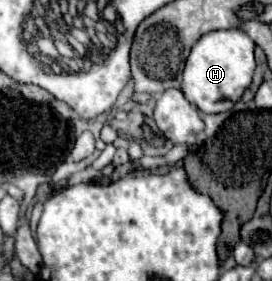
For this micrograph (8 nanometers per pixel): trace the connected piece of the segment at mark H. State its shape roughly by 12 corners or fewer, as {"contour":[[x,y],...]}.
{"contour":[[205,33],[181,91],[203,113],[229,111],[251,85],[255,43]]}

